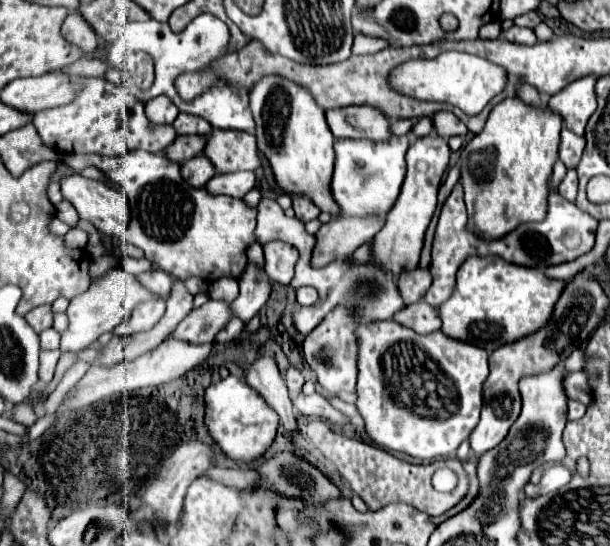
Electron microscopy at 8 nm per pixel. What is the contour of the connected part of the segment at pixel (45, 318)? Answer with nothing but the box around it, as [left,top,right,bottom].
[24,305,54,333]

